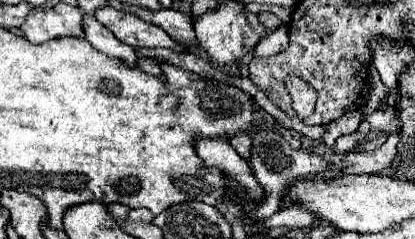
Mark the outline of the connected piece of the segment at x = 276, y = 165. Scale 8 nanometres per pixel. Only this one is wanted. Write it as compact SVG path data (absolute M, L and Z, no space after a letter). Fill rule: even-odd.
M260 128L260 130L254 130L252 134L252 160L250 160L250 168L254 170L254 176L256 180L264 186L266 190L266 200L250 214L244 214L246 218L254 216L254 220L258 218L268 218L272 216L278 208L280 208L280 192L282 188L294 180L294 178L302 178L302 176L308 176L308 174L324 174L324 178L334 178L334 170L330 168L330 162L326 162L322 156L316 156L316 154L308 154L308 150L300 148L300 150L292 150L290 144L276 132L268 130L268 128Z

